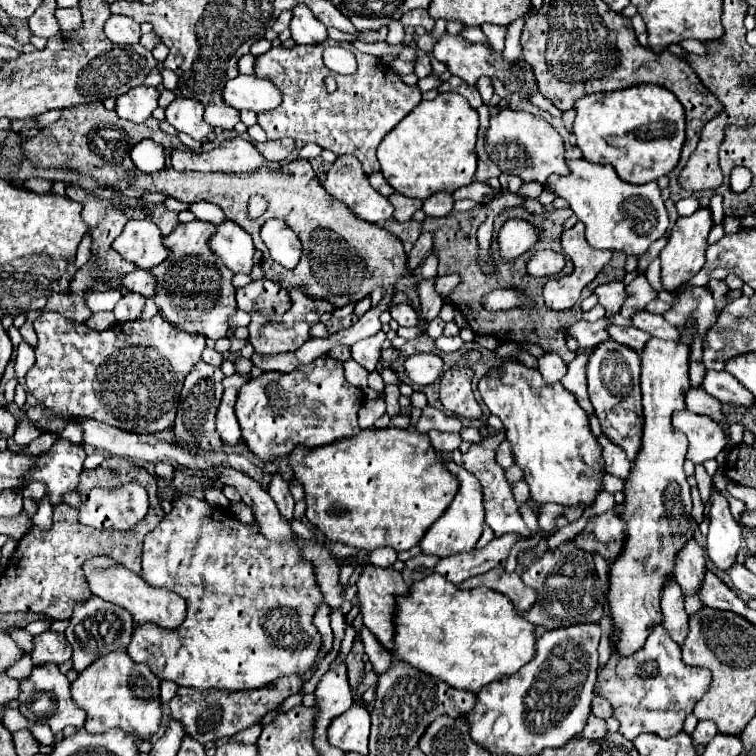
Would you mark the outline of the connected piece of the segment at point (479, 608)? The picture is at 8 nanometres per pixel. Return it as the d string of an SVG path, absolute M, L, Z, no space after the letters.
M430 574L424 580L416 582L410 588L408 596L396 600L396 636L394 636L394 658L416 666L418 670L440 678L452 688L478 692L490 682L498 682L504 676L518 672L524 664L528 664L536 656L536 634L534 624L522 618L522 614L514 608L508 596L490 590L486 586L478 586L472 590L462 590L456 584L446 582L446 578L438 574Z

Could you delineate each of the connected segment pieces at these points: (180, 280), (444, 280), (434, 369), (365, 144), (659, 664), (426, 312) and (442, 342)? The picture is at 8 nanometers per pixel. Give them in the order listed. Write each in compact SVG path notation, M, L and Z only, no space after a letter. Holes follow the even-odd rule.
M202 220L180 224L170 236L164 238L170 256L150 272L158 280L158 296L154 302L160 308L160 314L184 332L202 332L206 338L218 340L226 336L230 328L228 320L236 312L236 290L232 288L232 272L208 244L214 232L214 224Z
M448 274L448 276L442 276L436 280L438 284L438 292L442 292L442 296L448 296L460 282L460 274Z
M412 354L404 362L404 370L412 382L425 386L440 378L444 362L436 354Z
M326 40L318 46L294 46L292 50L280 46L272 48L256 60L256 76L270 78L282 90L284 102L274 112L258 114L258 124L264 128L268 140L292 138L296 142L292 158L296 152L314 142L320 148L336 152L336 156L356 156L364 172L378 172L380 164L376 158L376 148L382 138L422 100L418 86L406 86L390 66L382 64L376 56L362 54L352 44L344 44L344 48L352 50L358 60L358 72L354 76L342 76L328 70L322 62L322 50L328 44L336 44L334 40ZM334 76L338 88L334 92L326 92L324 78ZM354 108L356 108L356 126L354 126ZM358 110L360 110L360 128L358 128ZM364 112L364 124L362 124Z
M658 626L652 628L642 650L634 652L626 660L618 660L614 654L608 664L598 672L596 690L604 696L612 708L614 718L620 722L620 734L628 740L648 732L660 738L670 738L682 732L684 718L692 714L694 704L710 688L710 670L694 668L682 662L680 646Z
M434 278L420 280L418 294L422 300L422 316L426 316L426 322L430 322L432 318L438 316L442 304L444 304L444 298L434 290Z
M442 336L440 340L436 340L436 346L438 346L440 350L444 350L444 352L454 352L454 350L458 350L458 348L464 346L464 340L462 340L460 336L452 336L452 338Z

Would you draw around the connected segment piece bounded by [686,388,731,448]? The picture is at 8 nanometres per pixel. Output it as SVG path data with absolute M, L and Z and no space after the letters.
M690 388L688 394L686 394L686 408L688 408L690 412L694 412L694 414L706 414L706 416L714 418L714 421L718 422L718 424L724 428L728 436L726 448L731 447L730 426L724 416L722 416L722 410L720 410L720 402L718 402L718 400L714 400L714 398L712 398L706 390L702 390L702 388Z

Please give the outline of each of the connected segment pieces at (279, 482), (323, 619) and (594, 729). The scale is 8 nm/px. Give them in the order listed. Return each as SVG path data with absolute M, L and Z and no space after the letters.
M280 474L272 476L268 492L270 492L272 500L278 504L278 512L282 512L282 516L286 516L286 520L294 520L294 498L290 494L288 482Z
M324 602L316 606L316 612L314 612L314 626L316 626L316 630L320 630L324 652L330 652L330 650L332 650L334 634L332 634L332 628L330 628L330 608L328 608Z
M594 714L588 716L588 724L584 728L584 738L590 738L590 740L600 740L606 736L606 722L604 720L598 720Z

